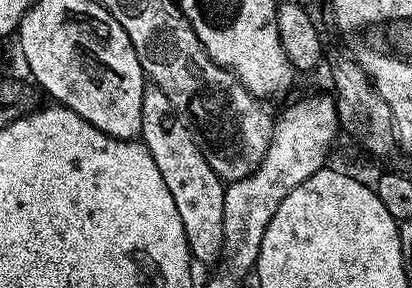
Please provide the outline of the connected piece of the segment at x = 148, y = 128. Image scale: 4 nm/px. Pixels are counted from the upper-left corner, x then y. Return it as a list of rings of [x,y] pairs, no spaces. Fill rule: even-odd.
[[[155,86],[144,89],[140,136],[154,158],[154,166],[158,166],[158,174],[162,174],[162,182],[166,182],[166,190],[170,190],[170,198],[174,198],[174,206],[178,206],[182,230],[186,230],[186,242],[193,261],[215,265],[224,245],[222,206],[225,181],[220,179],[203,150],[196,145],[188,123],[180,117],[178,110],[174,110],[174,102],[170,102],[170,98],[166,98],[166,94]]]

